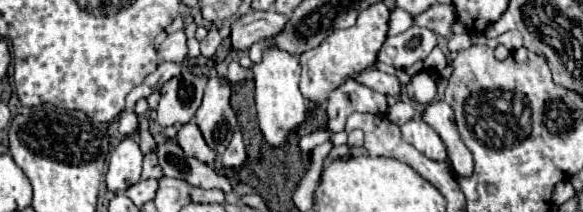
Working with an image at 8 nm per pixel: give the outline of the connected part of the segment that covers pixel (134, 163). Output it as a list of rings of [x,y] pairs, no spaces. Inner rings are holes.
[[[125,137],[111,153],[107,171],[107,189],[113,193],[121,193],[129,185],[137,183],[141,177],[141,163],[143,153],[139,149],[139,143],[135,143],[131,137]]]

